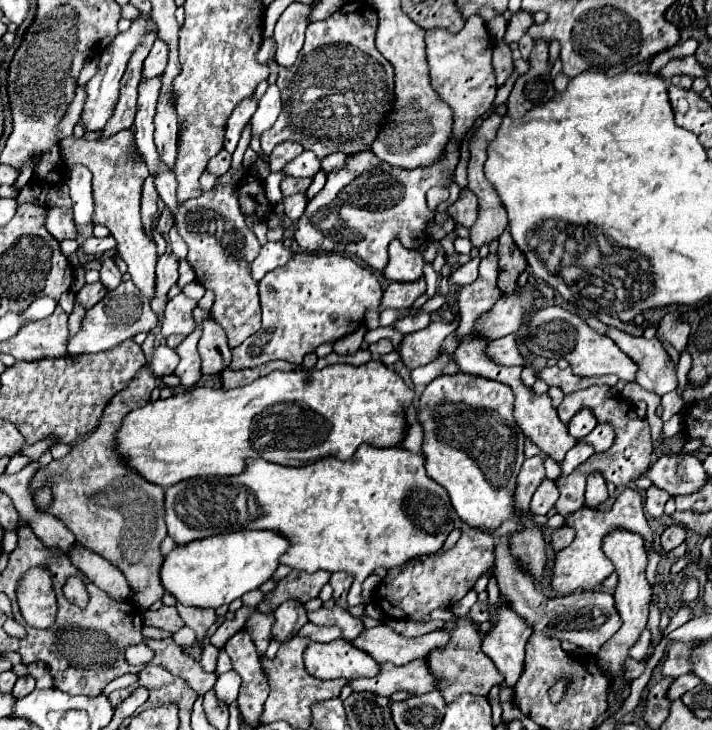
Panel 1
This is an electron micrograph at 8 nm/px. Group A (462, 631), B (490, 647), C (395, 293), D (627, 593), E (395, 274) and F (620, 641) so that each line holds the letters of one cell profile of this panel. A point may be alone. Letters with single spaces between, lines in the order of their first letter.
A
B
C
D F
E

